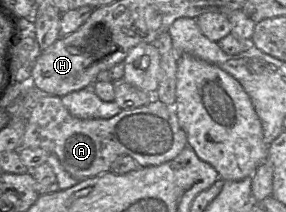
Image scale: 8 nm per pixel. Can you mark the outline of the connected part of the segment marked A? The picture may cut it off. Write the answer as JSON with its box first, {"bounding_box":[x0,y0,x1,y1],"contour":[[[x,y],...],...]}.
{"bounding_box":[22,95,186,181],"contour":[[[40,95],[36,99],[26,119],[22,142],[23,148],[41,148],[49,154],[54,154],[64,169],[79,181],[111,171],[112,163],[122,155],[132,157],[139,167],[157,166],[173,160],[186,146],[186,133],[179,124],[174,108],[157,98],[140,108],[122,110],[109,119],[80,119],[70,114],[61,97],[53,95]]]}

